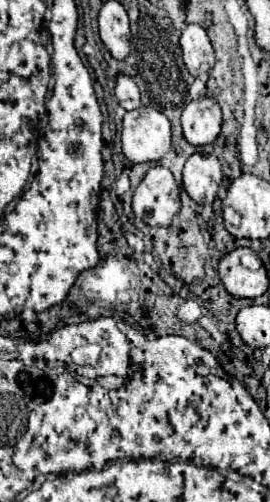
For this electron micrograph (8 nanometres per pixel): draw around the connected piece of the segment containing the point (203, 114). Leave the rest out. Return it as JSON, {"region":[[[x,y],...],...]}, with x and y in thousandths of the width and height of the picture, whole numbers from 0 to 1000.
{"region":[[[737,193],[670,225],[678,269],[715,289],[767,289],[819,265],[819,213],[796,193]]]}

